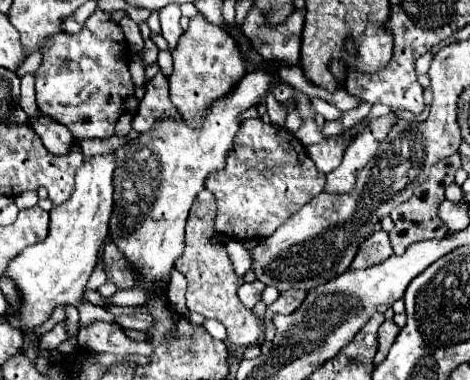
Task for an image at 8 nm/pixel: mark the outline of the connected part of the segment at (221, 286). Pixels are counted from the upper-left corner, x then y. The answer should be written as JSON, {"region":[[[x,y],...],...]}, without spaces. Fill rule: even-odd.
{"region":[[[203,189],[197,197],[197,201],[191,207],[187,229],[185,229],[185,251],[175,261],[175,269],[185,275],[187,279],[187,307],[189,311],[201,313],[203,317],[211,317],[221,321],[227,327],[227,341],[233,345],[251,345],[255,343],[261,333],[265,331],[263,325],[255,319],[251,309],[245,309],[237,297],[237,289],[245,283],[231,267],[231,261],[227,257],[227,251],[223,245],[213,245],[211,237],[215,235],[213,219],[215,219],[215,197],[211,191]]]}

